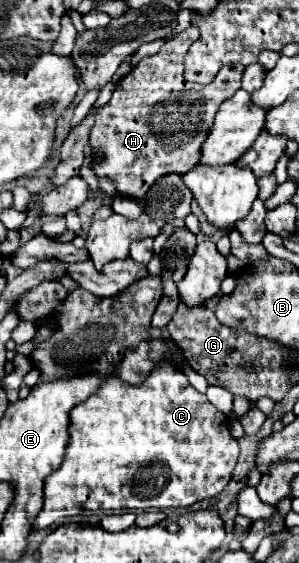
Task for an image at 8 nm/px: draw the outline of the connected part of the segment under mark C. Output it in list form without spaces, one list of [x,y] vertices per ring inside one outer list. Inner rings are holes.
[[[158,363],[158,365],[154,367],[154,371],[148,375],[148,379],[146,379],[140,387],[138,387],[138,385],[128,385],[126,381],[122,381],[122,379],[118,379],[118,377],[110,377],[110,379],[102,381],[100,387],[98,387],[98,391],[96,391],[94,395],[90,395],[84,403],[76,405],[76,407],[70,411],[70,427],[68,427],[68,435],[70,435],[70,439],[68,439],[68,445],[66,445],[66,451],[64,451],[64,461],[62,461],[62,465],[60,465],[54,473],[50,473],[50,475],[44,479],[44,509],[40,511],[40,515],[38,515],[38,519],[36,519],[36,527],[34,527],[34,531],[44,529],[44,527],[48,527],[48,525],[52,525],[52,523],[56,523],[56,521],[60,521],[60,519],[64,519],[64,517],[80,515],[82,511],[96,511],[96,509],[168,509],[168,507],[190,507],[190,505],[194,505],[194,503],[198,503],[198,501],[204,501],[204,499],[212,499],[212,497],[216,497],[216,495],[228,485],[228,481],[232,479],[232,471],[234,471],[234,465],[236,465],[236,461],[238,461],[238,441],[236,441],[234,437],[230,437],[228,419],[226,419],[226,417],[224,417],[214,405],[210,405],[210,401],[206,399],[206,395],[198,393],[198,391],[188,383],[186,375],[184,375],[178,367],[170,367],[170,363]]]

